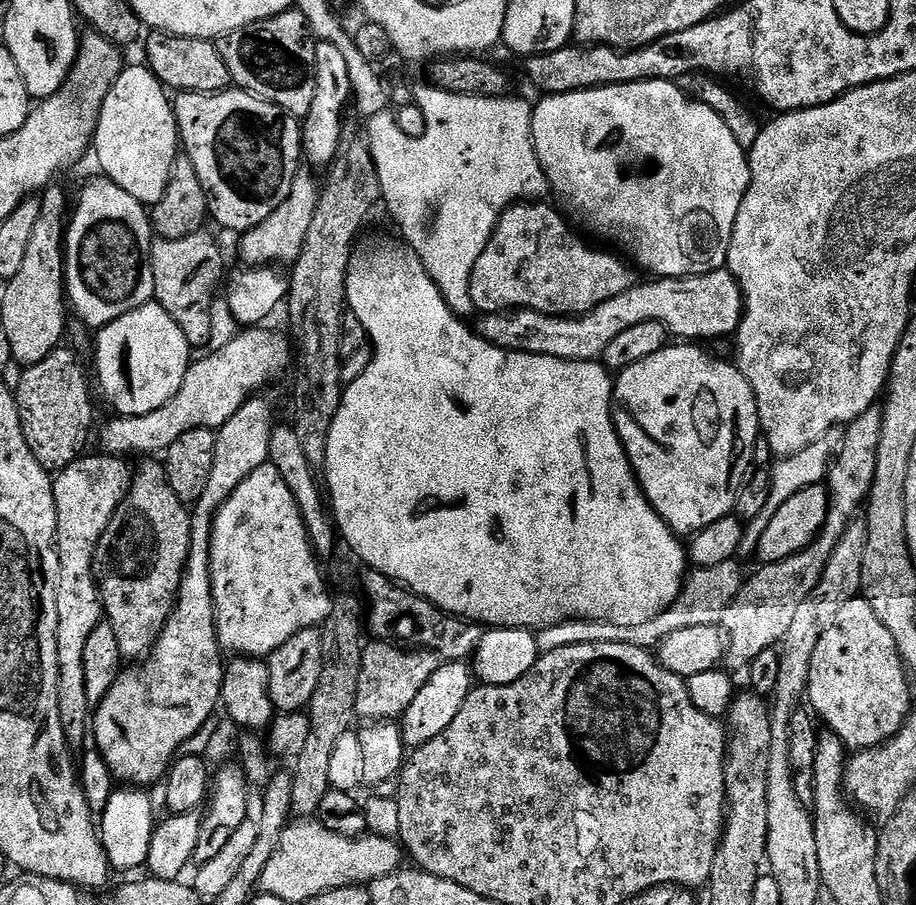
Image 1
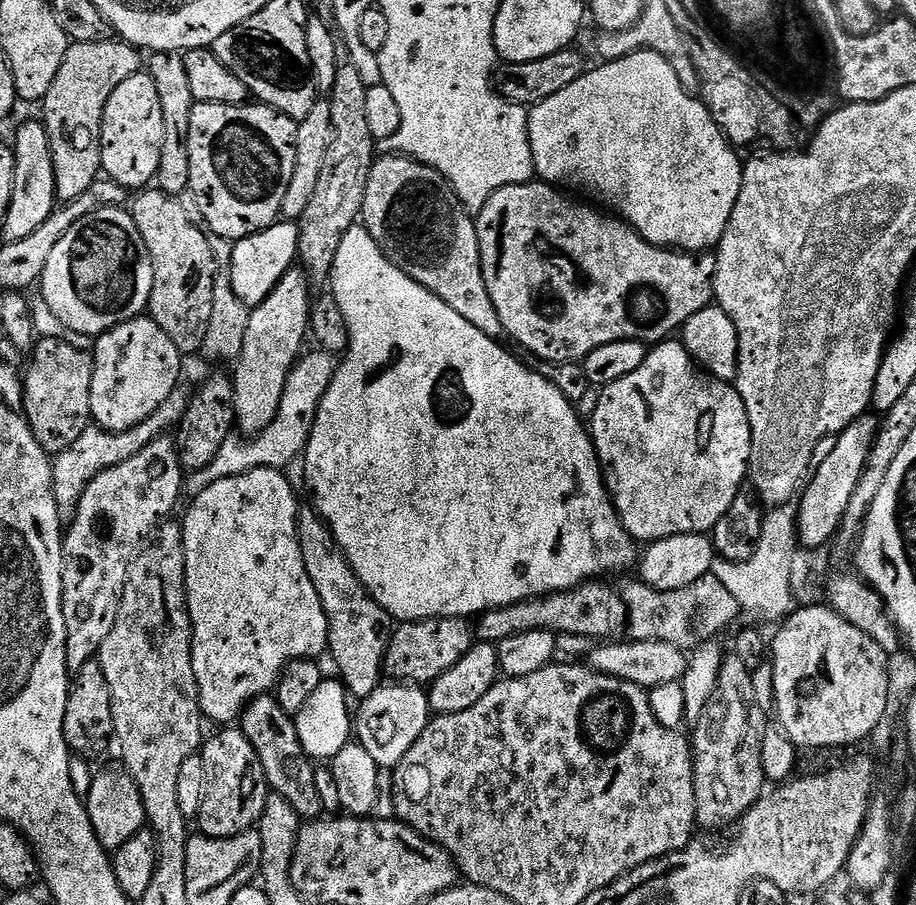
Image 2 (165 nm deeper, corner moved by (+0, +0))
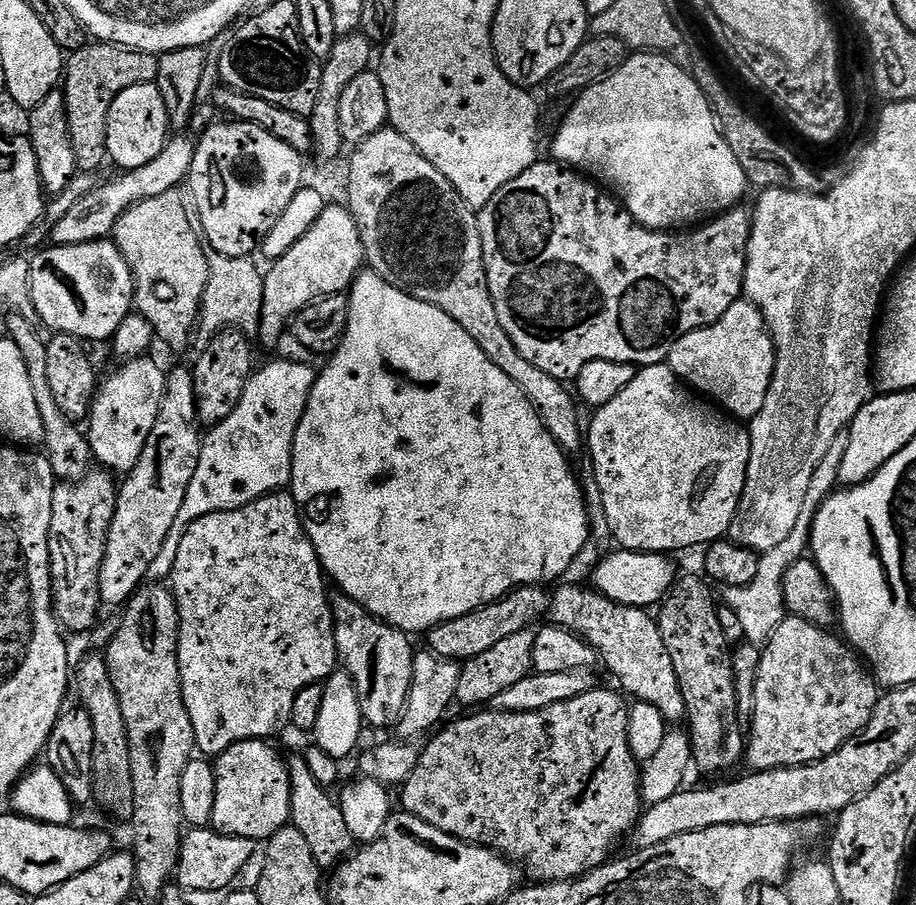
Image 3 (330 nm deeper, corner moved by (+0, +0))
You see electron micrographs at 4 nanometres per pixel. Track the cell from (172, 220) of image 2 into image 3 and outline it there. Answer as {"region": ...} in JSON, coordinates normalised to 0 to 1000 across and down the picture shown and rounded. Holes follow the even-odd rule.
{"region":[[[195,211],[182,212],[172,214],[172,219],[159,219],[159,223],[151,223],[145,230],[138,232],[133,241],[129,241],[124,253],[127,271],[143,294],[144,305],[148,309],[147,344],[155,351],[159,351],[159,356],[164,356],[167,372],[192,389],[211,379],[227,307],[224,271],[221,269],[219,257],[207,250],[207,242],[204,241],[207,230],[203,221],[201,225],[197,215]]]}

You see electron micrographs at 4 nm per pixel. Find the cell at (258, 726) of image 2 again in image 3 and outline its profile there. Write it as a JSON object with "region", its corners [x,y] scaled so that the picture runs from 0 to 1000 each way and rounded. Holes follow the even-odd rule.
{"region":[[[331,834],[314,835],[312,843],[317,855],[318,914],[324,915],[338,934],[338,944],[350,961],[362,961],[376,954],[386,940],[386,929],[378,914],[368,881],[359,872],[347,869],[338,846],[334,846]]]}

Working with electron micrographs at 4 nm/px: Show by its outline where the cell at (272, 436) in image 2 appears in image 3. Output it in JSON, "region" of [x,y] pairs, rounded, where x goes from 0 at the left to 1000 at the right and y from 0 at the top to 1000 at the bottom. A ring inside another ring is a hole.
{"region":[[[301,398],[276,412],[255,456],[233,470],[219,490],[216,517],[203,544],[202,554],[190,572],[177,607],[160,631],[163,644],[176,644],[187,638],[201,587],[217,571],[263,561],[318,536],[321,480],[333,456],[334,444],[346,414],[344,406],[325,398]]]}

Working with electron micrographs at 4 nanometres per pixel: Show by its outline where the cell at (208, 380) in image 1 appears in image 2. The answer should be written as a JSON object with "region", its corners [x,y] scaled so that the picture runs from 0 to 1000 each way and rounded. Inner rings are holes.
{"region":[[[197,431],[189,433],[188,438],[181,440],[181,444],[177,444],[177,449],[172,449],[172,453],[168,453],[168,457],[164,457],[164,462],[156,464],[150,473],[132,477],[117,477],[111,472],[97,471],[94,475],[90,475],[85,488],[81,488],[81,493],[76,493],[76,497],[64,501],[60,505],[57,515],[57,536],[67,571],[78,571],[94,537],[98,537],[98,533],[103,533],[103,528],[107,528],[107,524],[146,506],[146,502],[151,502],[151,497],[164,493],[164,488],[187,478],[195,470],[203,450],[203,438],[200,438],[199,433]]]}

